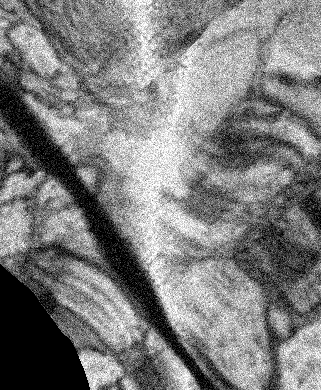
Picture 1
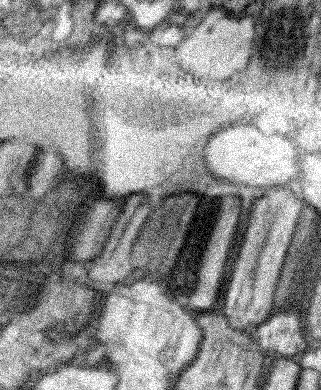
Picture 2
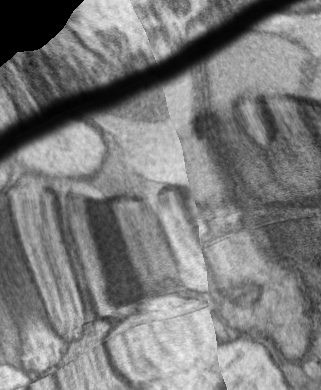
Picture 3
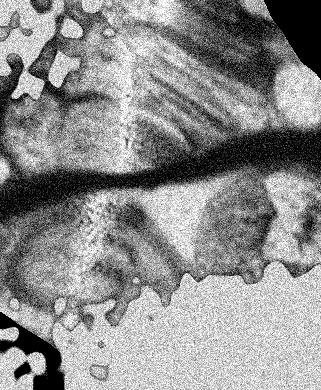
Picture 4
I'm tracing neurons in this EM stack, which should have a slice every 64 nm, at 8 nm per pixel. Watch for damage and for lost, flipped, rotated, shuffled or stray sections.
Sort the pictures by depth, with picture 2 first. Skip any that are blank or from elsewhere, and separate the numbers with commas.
2, 3, 4, 1

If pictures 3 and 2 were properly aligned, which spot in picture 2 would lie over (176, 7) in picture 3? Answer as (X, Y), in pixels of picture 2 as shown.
(149, 0)

